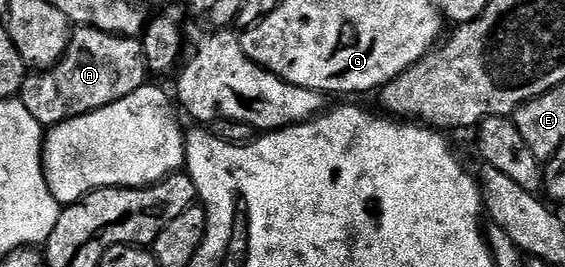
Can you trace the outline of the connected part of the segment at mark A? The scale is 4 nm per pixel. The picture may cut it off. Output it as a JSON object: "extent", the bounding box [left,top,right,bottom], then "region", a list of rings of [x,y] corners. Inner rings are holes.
{"extent":[18,26,149,129],"region":[[[77,26],[73,30],[72,41],[62,58],[47,71],[29,74],[21,86],[18,98],[26,105],[26,109],[30,109],[30,117],[34,117],[34,121],[38,121],[41,127],[49,129],[70,118],[90,114],[112,102],[121,101],[127,94],[144,85],[149,75],[144,45],[139,38],[111,35],[102,29]]]}

